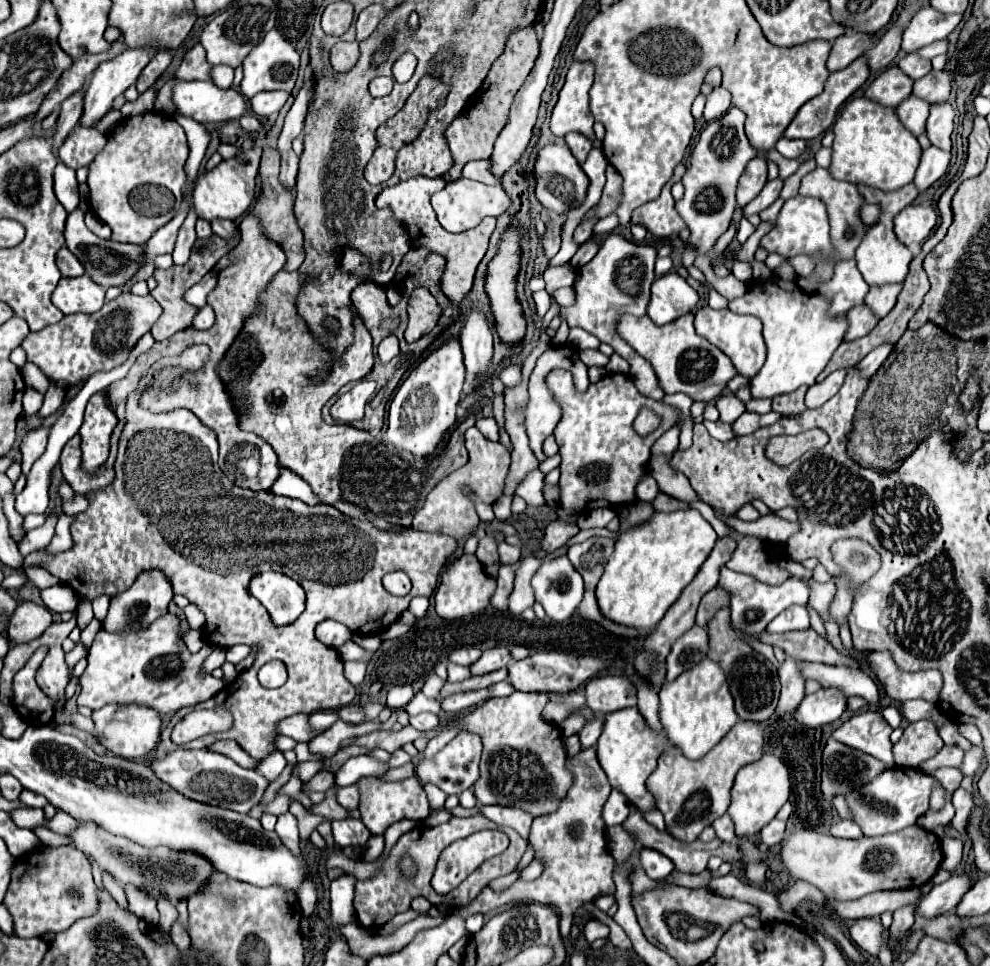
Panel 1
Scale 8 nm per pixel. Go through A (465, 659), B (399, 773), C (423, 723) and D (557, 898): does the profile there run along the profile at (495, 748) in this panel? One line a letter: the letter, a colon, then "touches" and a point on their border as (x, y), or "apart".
A: apart
B: apart
C: touches (432, 729)
D: touches (566, 792)

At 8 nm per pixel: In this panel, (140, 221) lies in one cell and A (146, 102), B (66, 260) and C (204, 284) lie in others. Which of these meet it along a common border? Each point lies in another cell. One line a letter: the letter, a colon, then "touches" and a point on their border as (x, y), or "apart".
A: touches (138, 114)
B: apart
C: apart

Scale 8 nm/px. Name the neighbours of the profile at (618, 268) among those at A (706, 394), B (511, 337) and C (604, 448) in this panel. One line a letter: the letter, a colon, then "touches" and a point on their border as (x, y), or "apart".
A: touches (636, 350)
B: apart
C: touches (640, 390)

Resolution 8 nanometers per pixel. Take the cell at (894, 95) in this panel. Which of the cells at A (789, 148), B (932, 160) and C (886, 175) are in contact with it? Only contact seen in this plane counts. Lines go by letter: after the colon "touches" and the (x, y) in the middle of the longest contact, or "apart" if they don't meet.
A: apart
B: apart
C: touches (878, 103)

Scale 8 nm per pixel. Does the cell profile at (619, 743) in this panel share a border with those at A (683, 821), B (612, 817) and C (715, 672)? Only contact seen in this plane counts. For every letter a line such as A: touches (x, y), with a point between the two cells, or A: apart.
A: touches (650, 774)
B: touches (624, 795)
C: touches (666, 736)

